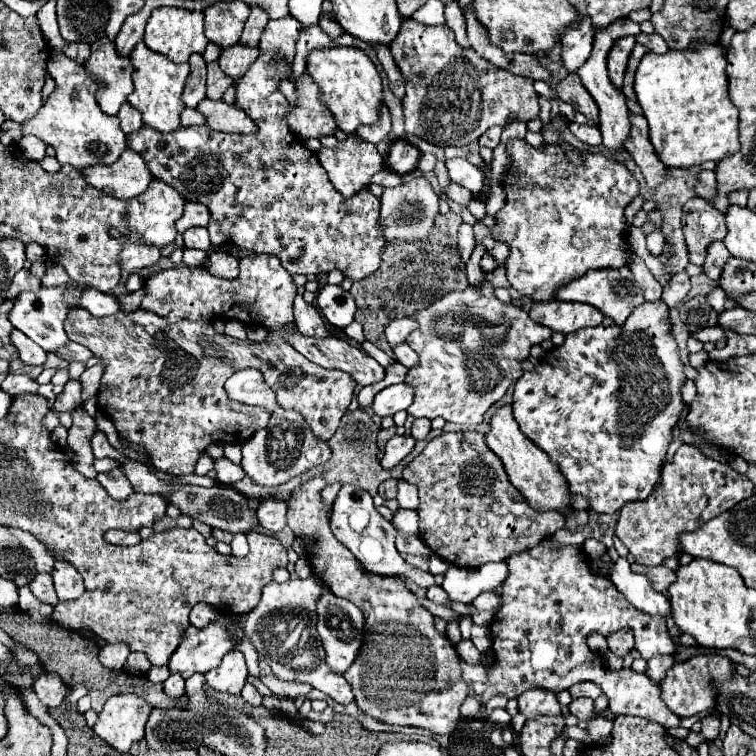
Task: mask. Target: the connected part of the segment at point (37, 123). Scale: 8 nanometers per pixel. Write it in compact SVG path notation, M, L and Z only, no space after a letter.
M53 53L49 59L49 75L55 79L55 91L43 103L39 113L23 123L23 135L35 135L45 145L55 149L55 157L61 165L73 165L85 169L89 165L111 165L119 159L121 151L127 149L125 133L119 127L117 117L109 117L99 111L95 101L97 83L85 75L81 63L65 57L63 53Z

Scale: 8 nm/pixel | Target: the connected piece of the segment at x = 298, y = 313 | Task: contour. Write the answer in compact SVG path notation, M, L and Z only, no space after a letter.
M295 295L293 301L293 315L295 315L295 325L297 329L307 335L307 337L325 337L331 335L321 319L321 315L317 313L317 309L313 305L309 305L301 295Z

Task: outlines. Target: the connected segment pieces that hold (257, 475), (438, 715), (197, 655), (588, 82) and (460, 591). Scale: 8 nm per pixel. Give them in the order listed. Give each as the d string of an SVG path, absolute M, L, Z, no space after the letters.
M275 409L271 421L265 429L257 431L251 439L243 443L243 471L263 487L275 487L289 481L295 475L309 471L315 465L325 463L331 457L331 447L325 441L319 441L311 427L305 423L303 415L297 411Z
M315 477L291 493L287 525L295 535L307 539L313 575L335 595L357 605L365 615L363 645L343 675L353 689L359 711L387 725L421 727L437 735L451 733L459 721L459 707L469 695L455 647L447 635L435 629L431 611L419 603L403 577L367 575L353 553L335 539L329 527L331 507L325 507L321 497L325 485L323 477Z
M221 615L219 621L205 627L205 631L189 627L185 639L169 659L169 671L187 679L193 673L215 669L221 663L221 657L233 649L233 639L225 631L227 621L233 621L233 617Z
M619 19L617 23L613 23L613 27L607 27L605 31L599 31L595 33L595 39L593 39L593 51L591 51L591 57L585 61L585 65L577 71L577 75L581 77L585 89L591 93L591 97L595 99L597 107L599 107L599 129L603 133L603 145L607 149L623 149L623 143L629 135L629 109L625 105L625 95L621 91L617 91L611 83L609 83L609 75L607 75L607 67L605 67L605 59L607 59L607 53L609 49L613 47L615 39L621 39L625 35L637 35L641 29L637 23L633 23L631 19Z
M485 563L479 569L465 569L451 565L445 573L443 589L453 601L461 601L465 605L473 603L473 599L484 591L495 591L507 579L509 567L507 563Z

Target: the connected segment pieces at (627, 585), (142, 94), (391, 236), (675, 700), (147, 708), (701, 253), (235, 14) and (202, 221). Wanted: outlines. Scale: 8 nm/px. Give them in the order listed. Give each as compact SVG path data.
M617 559L607 577L613 581L617 591L629 603L633 603L633 607L637 607L649 615L661 615L661 617L671 613L667 597L661 595L659 591L655 591L645 575L633 573L629 569L627 559Z
M139 41L129 57L133 65L133 93L127 97L127 101L141 111L143 121L147 127L153 127L157 131L169 133L179 127L179 115L183 111L181 107L181 91L185 87L185 79L189 75L189 65L175 65L165 55L153 53L145 47L143 41Z
M423 177L405 179L399 187L385 189L381 195L381 227L385 229L385 239L389 243L425 239L429 227L433 227L433 219L439 213L437 207L439 207L439 197Z
M697 655L681 661L677 667L673 667L673 671L669 671L669 679L661 683L661 699L677 717L691 717L703 711L711 711L715 709L713 691L705 687L705 679L709 679L709 675L713 675L713 679L729 679L729 667L733 667L733 663L723 655Z
M113 695L107 699L93 731L109 747L127 753L135 741L143 739L143 729L153 707L137 695Z
M693 197L683 207L683 235L687 243L689 261L703 267L707 257L707 247L713 241L721 241L727 235L725 217L713 209L705 199Z
M219 1L209 5L205 11L205 37L219 45L237 45L249 17L249 5L243 1Z
M187 201L183 217L177 221L177 231L183 233L183 231L187 231L191 227L207 227L209 219L211 219L211 213L209 213L209 209L205 205Z

